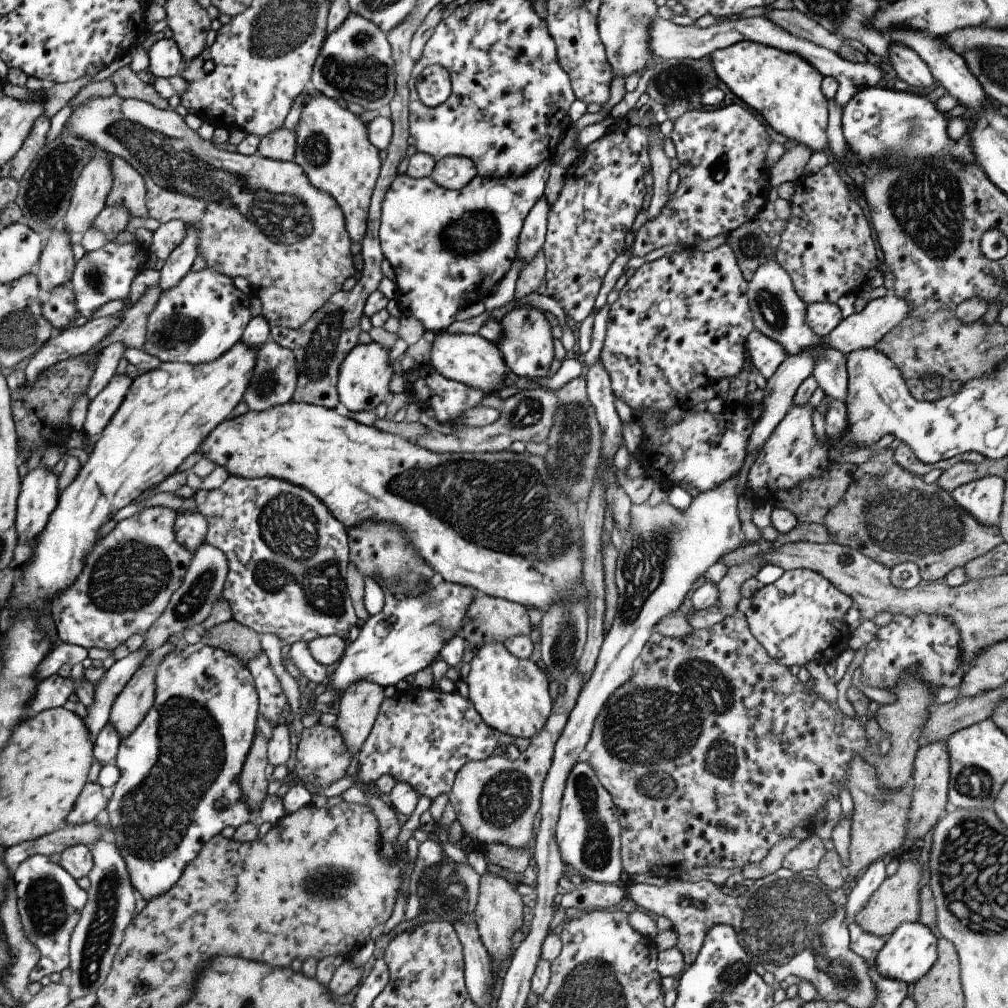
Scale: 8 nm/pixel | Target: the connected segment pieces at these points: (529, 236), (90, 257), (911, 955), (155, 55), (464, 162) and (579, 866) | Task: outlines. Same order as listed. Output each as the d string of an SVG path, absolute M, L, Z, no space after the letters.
M542 195L525 215L514 254L514 258L519 258L523 265L533 260L537 251L542 248L546 233L547 212L549 212L549 204Z
M109 240L91 252L84 252L83 256L75 262L69 284L75 296L75 310L83 318L91 318L98 306L103 306L105 302L111 300L125 300L128 298L131 280L144 269L143 256L146 253L139 243L132 240L130 243L115 244Z
M919 923L899 924L895 930L886 938L885 944L877 952L875 958L875 970L883 978L900 980L907 984L915 984L927 971L936 959L936 938L929 927Z
M162 38L151 43L147 50L148 67L145 75L174 77L182 68L182 56L172 38Z
M449 156L434 161L430 177L444 190L459 190L476 176L476 168L469 158Z
M577 760L565 780L561 806L555 824L555 842L559 856L569 873L580 875L585 882L613 884L623 871L619 842L617 808L609 792L599 784L593 769Z

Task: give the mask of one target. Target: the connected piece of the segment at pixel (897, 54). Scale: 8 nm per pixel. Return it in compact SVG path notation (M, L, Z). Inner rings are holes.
M890 41L889 57L897 77L905 84L921 88L933 86L934 79L926 68L926 65L905 46L893 43Z

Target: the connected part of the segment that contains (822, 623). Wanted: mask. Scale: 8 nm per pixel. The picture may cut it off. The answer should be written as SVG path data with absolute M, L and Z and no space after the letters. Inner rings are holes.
M809 569L784 570L773 583L762 585L753 596L751 606L746 610L745 622L751 636L761 644L769 658L777 664L804 667L807 662L816 661L826 665L847 648L851 628L845 622L845 614L851 608L851 598L837 590L824 576Z

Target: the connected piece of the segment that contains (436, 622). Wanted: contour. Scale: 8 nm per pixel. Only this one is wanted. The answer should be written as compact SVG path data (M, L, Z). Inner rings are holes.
M445 581L405 599L393 598L385 592L381 612L359 624L358 636L345 647L339 662L330 669L328 689L340 694L357 680L369 680L381 687L395 685L406 676L431 666L438 659L441 646L459 634L473 592L473 588Z

